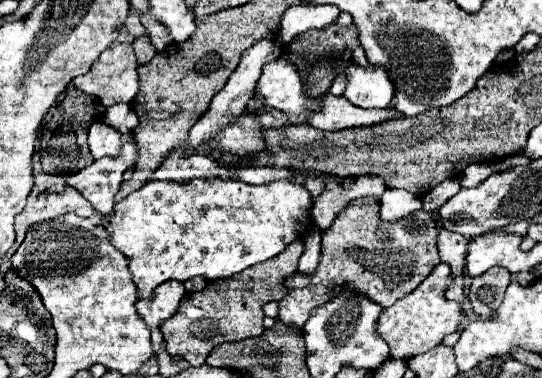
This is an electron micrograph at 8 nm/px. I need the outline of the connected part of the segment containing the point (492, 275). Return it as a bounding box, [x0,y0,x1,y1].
[469,266,511,316]

